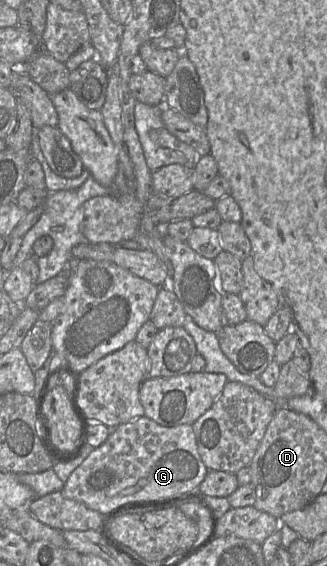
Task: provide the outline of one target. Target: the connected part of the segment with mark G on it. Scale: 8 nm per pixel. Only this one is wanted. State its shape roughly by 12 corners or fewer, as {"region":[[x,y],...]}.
{"region":[[192,424],[111,428],[61,493],[104,513],[196,492]]}

